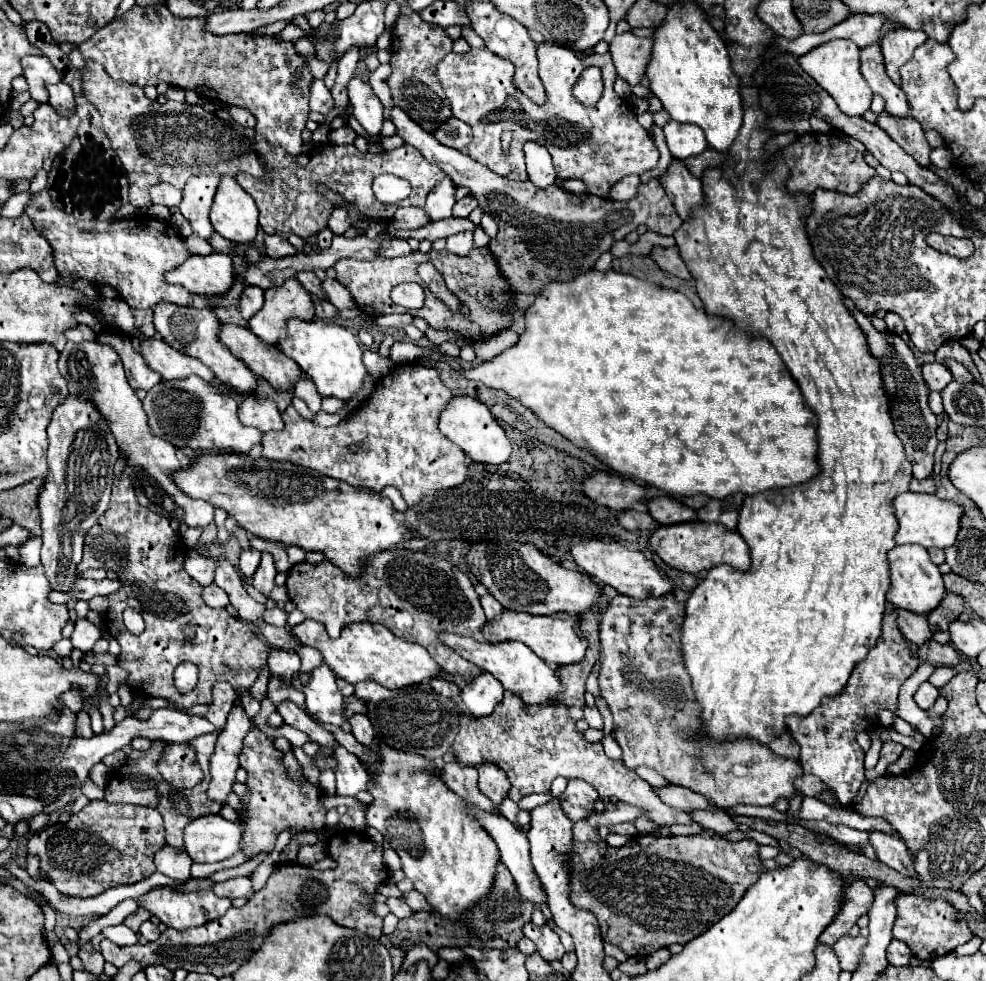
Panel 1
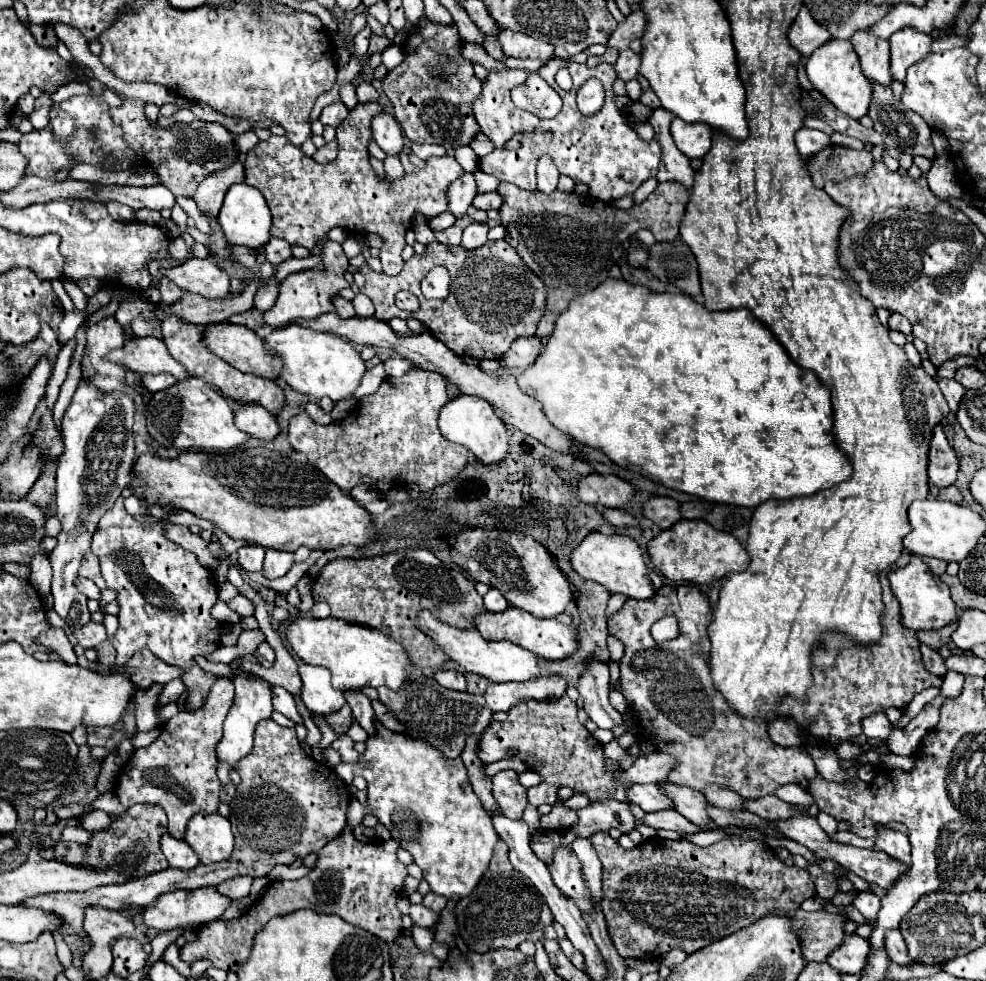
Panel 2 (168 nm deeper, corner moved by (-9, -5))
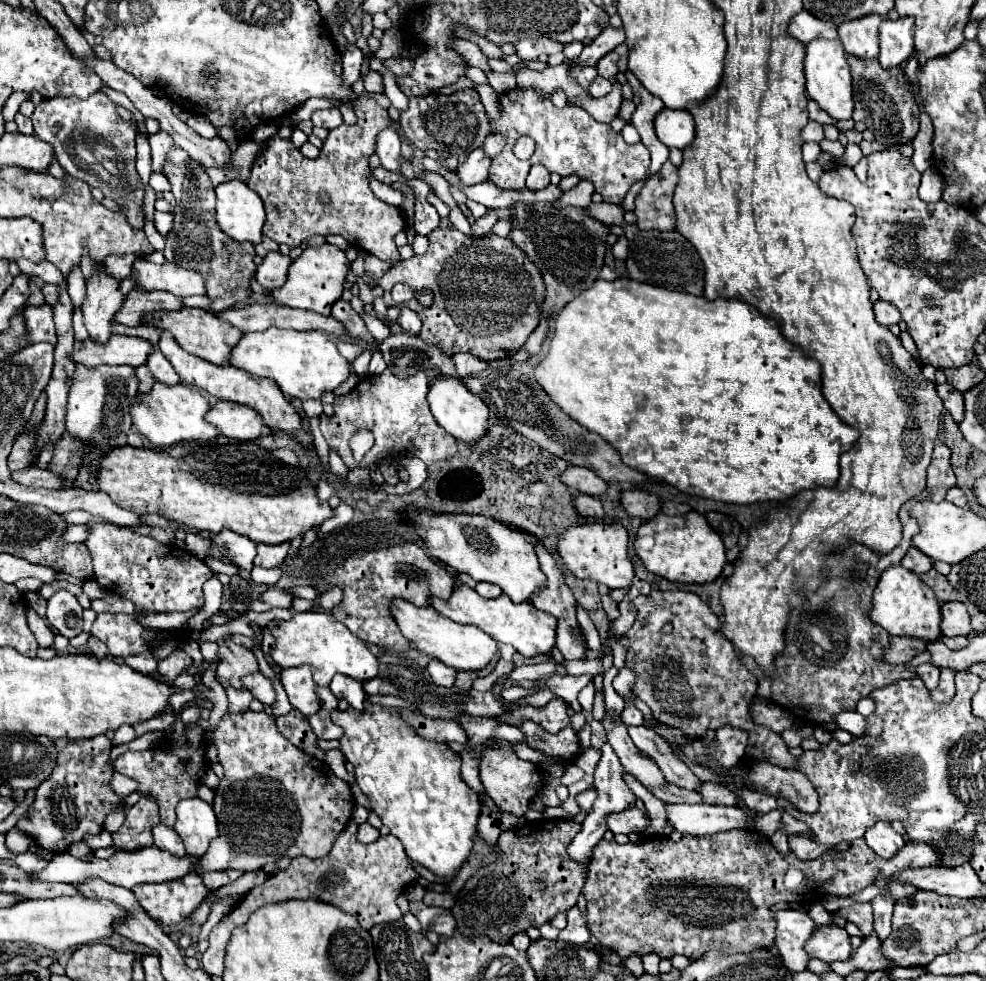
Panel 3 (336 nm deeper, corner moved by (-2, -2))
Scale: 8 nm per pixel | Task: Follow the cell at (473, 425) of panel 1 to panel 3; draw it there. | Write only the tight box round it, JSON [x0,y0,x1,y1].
[429,376,489,444]

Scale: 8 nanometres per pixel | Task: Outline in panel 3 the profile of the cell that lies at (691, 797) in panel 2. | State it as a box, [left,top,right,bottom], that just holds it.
[601,718,667,790]

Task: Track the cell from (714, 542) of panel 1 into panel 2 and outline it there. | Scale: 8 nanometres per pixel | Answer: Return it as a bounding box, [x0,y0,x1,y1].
[646,519,750,583]

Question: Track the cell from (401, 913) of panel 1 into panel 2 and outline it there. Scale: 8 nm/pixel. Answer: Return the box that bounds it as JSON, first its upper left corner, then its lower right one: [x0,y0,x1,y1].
[410,905,438,927]

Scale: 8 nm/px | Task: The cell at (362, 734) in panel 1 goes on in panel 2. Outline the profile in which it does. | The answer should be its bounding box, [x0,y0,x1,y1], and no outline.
[344,691,376,735]

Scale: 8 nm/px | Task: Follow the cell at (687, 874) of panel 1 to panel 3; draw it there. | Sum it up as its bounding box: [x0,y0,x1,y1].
[583,830,937,960]

